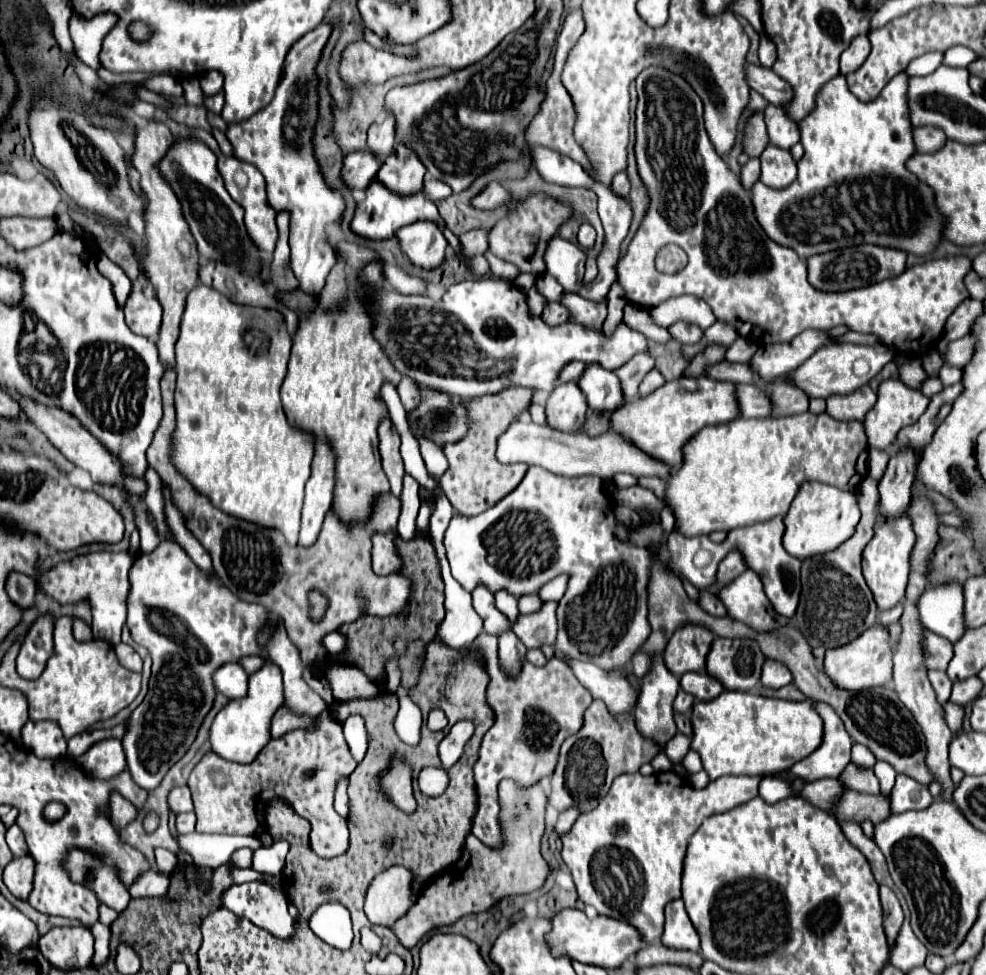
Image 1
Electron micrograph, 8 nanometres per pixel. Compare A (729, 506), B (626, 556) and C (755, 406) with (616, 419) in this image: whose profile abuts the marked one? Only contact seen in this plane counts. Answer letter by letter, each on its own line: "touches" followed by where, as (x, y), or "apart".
A: touches (696, 433)
B: apart
C: touches (735, 399)

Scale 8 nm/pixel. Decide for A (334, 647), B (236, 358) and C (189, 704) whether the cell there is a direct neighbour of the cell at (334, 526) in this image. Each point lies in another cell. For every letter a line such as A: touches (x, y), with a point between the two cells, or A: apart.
A: touches (322, 640)
B: touches (202, 494)
C: touches (243, 599)

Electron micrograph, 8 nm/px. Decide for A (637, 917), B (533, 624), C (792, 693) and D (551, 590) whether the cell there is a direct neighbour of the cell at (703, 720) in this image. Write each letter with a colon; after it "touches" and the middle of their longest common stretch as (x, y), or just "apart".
A: touches (736, 775)
B: apart
C: touches (780, 698)
D: apart

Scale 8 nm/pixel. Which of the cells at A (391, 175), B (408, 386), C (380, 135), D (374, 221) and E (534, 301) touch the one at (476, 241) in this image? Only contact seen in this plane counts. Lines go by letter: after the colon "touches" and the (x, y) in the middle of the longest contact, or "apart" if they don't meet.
A: apart
B: apart
C: apart
D: touches (460, 250)
E: apart

